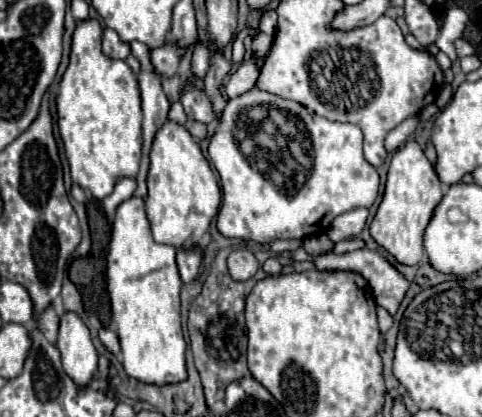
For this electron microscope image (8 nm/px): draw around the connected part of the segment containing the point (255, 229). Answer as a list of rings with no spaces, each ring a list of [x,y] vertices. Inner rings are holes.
[[[257,87],[249,89],[247,93],[235,97],[235,99],[229,99],[229,103],[223,109],[223,115],[219,119],[219,127],[209,141],[209,157],[211,157],[211,161],[219,173],[219,179],[221,179],[223,201],[221,201],[221,213],[217,213],[217,229],[223,237],[237,237],[237,239],[245,239],[245,241],[271,243],[275,239],[305,239],[311,235],[323,235],[323,233],[327,233],[331,221],[337,215],[353,211],[357,207],[371,207],[373,201],[377,199],[377,191],[379,191],[379,173],[363,157],[363,133],[357,125],[329,121],[329,119],[319,117],[317,113],[305,109],[303,105],[299,105],[295,101],[271,95],[267,91],[259,91]]]

